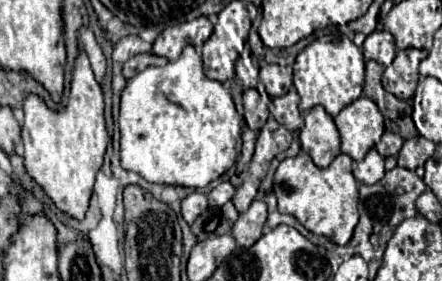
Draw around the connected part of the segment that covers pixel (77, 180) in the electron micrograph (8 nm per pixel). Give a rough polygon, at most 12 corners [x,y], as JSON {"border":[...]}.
{"border":[[82,45],[66,107],[28,93],[22,155],[60,211],[82,219],[108,145]]}

